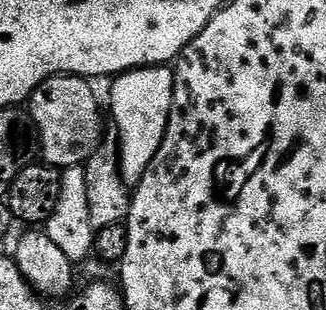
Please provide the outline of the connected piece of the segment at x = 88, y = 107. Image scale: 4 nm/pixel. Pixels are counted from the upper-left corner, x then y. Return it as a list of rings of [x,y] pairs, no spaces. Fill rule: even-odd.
[[[60,76],[51,78],[31,93],[31,122],[35,125],[35,142],[43,157],[40,158],[42,165],[62,172],[71,166],[84,165],[96,153],[103,126],[99,123],[99,102],[87,86],[90,85],[84,79]]]

